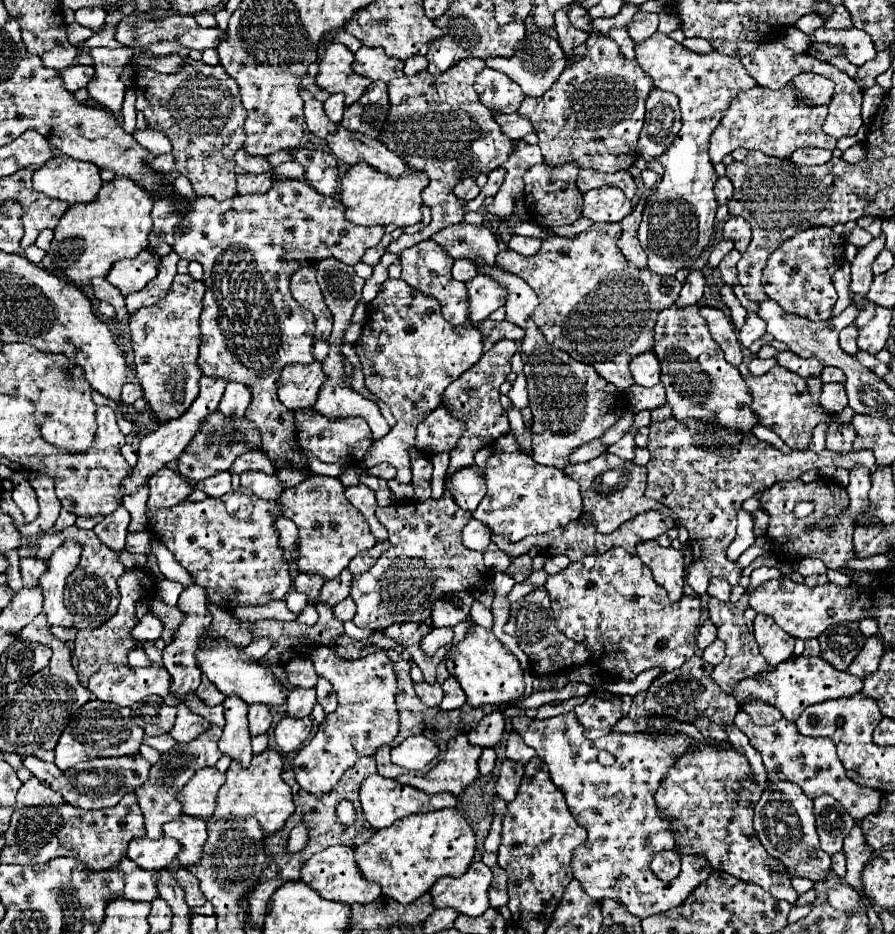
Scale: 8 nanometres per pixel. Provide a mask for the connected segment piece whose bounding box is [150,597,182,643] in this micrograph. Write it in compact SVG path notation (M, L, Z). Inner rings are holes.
M154 597L154 601L150 603L150 611L154 611L154 615L164 623L162 639L166 643L170 643L172 641L172 631L176 631L176 627L182 623L182 613L178 609L172 609L170 605L166 605L162 601L162 597Z

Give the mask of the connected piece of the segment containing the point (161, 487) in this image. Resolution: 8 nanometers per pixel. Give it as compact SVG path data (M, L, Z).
M164 467L148 479L148 489L150 489L148 507L162 509L184 501L190 495L192 485L186 479L182 479L180 473Z

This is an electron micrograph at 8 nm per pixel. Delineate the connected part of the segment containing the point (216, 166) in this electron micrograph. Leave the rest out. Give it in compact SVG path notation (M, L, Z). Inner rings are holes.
M192 61L174 75L146 69L136 73L134 85L144 85L134 89L136 109L144 113L150 129L162 131L170 139L176 157L174 171L158 175L168 183L184 175L198 197L208 195L218 201L234 197L238 193L234 153L246 139L244 133L238 133L238 125L244 125L246 121L246 109L242 107L238 85L226 75L224 67L210 67L204 61Z

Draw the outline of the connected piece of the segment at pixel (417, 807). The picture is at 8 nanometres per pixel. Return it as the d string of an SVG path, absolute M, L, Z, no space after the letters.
M378 773L366 777L360 785L360 803L362 803L362 813L364 819L374 827L374 829L382 829L382 827L390 827L394 821L406 817L406 815L414 815L414 813L428 813L428 811L438 811L438 809L446 809L446 807L454 807L456 799L450 793L438 793L438 795L426 795L420 793L414 787L406 787L396 783L394 779L386 779Z

